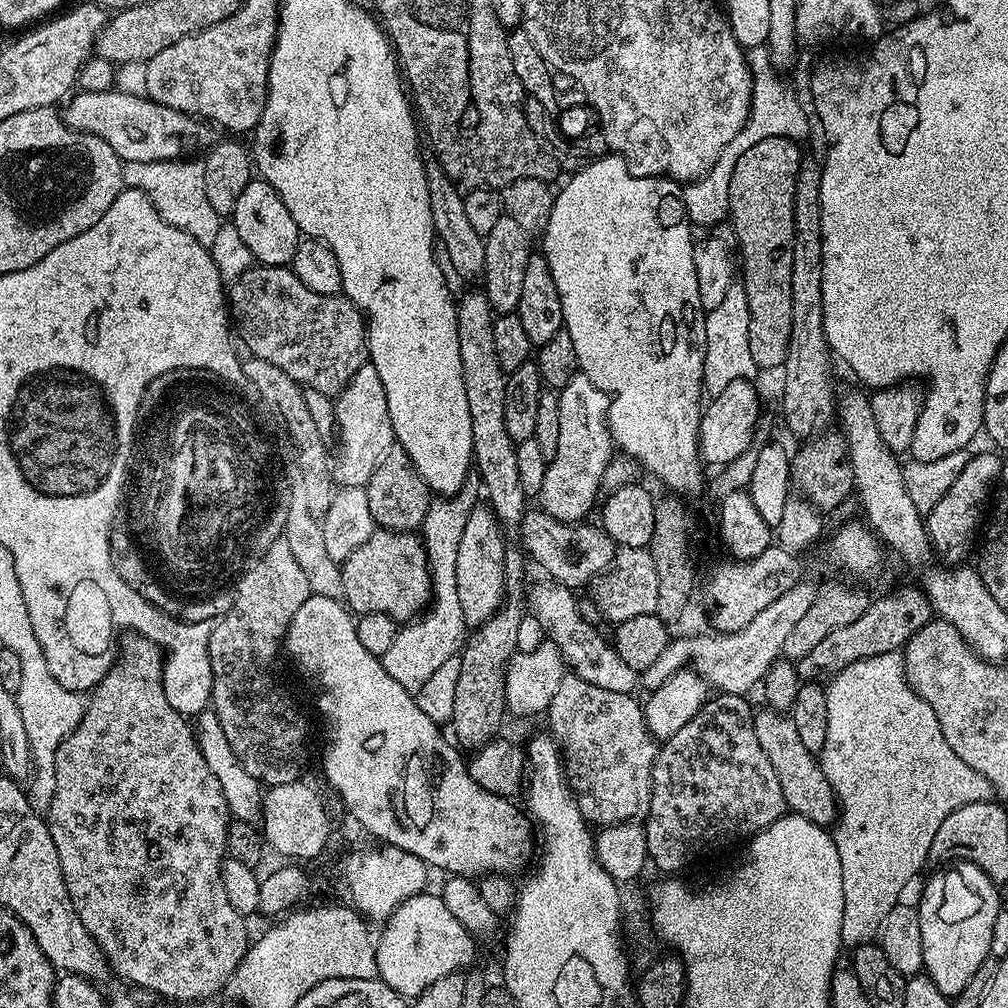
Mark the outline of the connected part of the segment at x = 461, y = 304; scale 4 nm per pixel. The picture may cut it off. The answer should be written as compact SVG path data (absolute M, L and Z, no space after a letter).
M476 290L476 292L468 292L464 297L459 297L456 305L456 321L458 322L458 354L462 354L462 386L466 386L466 406L470 410L470 434L472 435L472 459L474 461L475 475L480 477L480 483L483 491L486 493L487 503L490 505L493 512L496 514L497 521L505 529L512 528L512 530L519 529L520 523L524 520L526 511L526 497L520 481L518 479L518 458L516 457L517 441L510 438L510 434L506 431L506 413L502 411L502 406L506 406L506 373L503 366L498 362L498 354L494 351L494 313L488 296L483 290Z

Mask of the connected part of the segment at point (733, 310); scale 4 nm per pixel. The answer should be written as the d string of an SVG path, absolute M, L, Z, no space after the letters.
M734 282L719 306L704 317L706 326L706 362L704 363L704 391L709 397L722 394L730 382L746 380L757 375L754 358L750 358L750 310L743 283Z

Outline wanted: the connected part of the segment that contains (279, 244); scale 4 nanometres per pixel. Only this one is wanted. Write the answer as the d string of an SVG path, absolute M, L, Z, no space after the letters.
M254 178L242 190L238 202L234 202L234 210L230 213L230 223L238 230L242 242L250 249L252 260L265 268L282 268L291 265L294 254L300 245L302 234L290 218L290 210L286 210L286 202L263 178Z

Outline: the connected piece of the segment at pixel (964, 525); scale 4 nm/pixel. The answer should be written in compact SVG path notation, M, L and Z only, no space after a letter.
M980 452L977 456L971 455L962 468L962 474L958 474L954 486L942 494L938 501L938 506L926 514L928 525L928 536L932 539L935 553L949 560L949 565L957 565L964 555L972 548L972 539L981 531L980 519L984 516L984 507L988 504L988 499L992 496L992 487L1000 484L1000 472L1006 467L1005 461L1000 461L995 456L997 453Z

